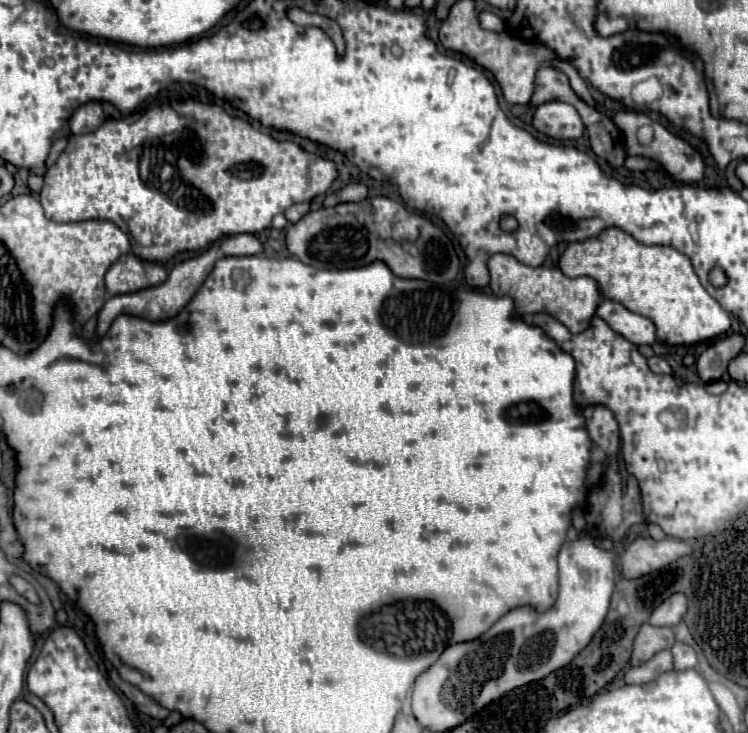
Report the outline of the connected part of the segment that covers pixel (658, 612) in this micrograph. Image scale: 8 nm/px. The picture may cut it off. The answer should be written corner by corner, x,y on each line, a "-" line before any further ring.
674,593
672,597
668,597
664,603
660,603
648,623
650,625
666,625
666,627
676,627
684,615
684,609
686,609
686,601
684,601
684,595
682,593

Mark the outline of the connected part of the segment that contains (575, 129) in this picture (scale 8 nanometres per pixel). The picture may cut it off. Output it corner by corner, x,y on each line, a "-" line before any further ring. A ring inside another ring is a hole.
562,101
540,105
532,117
532,125
536,131
552,139
580,139
584,133
584,125
576,109

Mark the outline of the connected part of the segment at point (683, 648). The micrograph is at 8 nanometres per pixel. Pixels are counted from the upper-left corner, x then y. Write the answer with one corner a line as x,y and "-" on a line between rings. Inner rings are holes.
674,643
672,655
674,655
674,669
678,669
678,671
694,669
696,663
698,663
694,649
690,645
686,645
686,643

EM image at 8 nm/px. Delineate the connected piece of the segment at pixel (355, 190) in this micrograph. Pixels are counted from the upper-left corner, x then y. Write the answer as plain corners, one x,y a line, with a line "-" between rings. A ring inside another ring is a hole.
350,183
338,191
338,201
362,201
366,199
368,189
362,183

